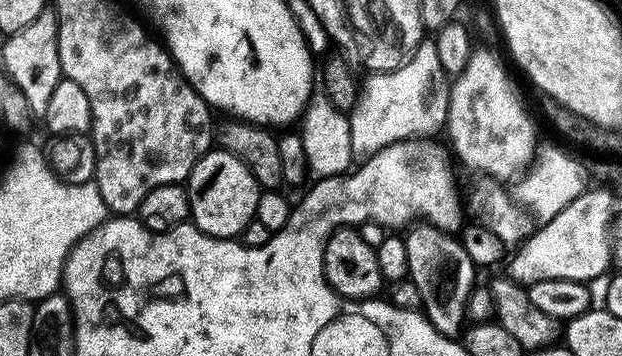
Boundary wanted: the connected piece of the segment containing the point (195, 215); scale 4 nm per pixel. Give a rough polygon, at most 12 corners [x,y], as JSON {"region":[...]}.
{"region":[[210,148],[188,175],[189,215],[236,238],[263,192],[238,157]]}

